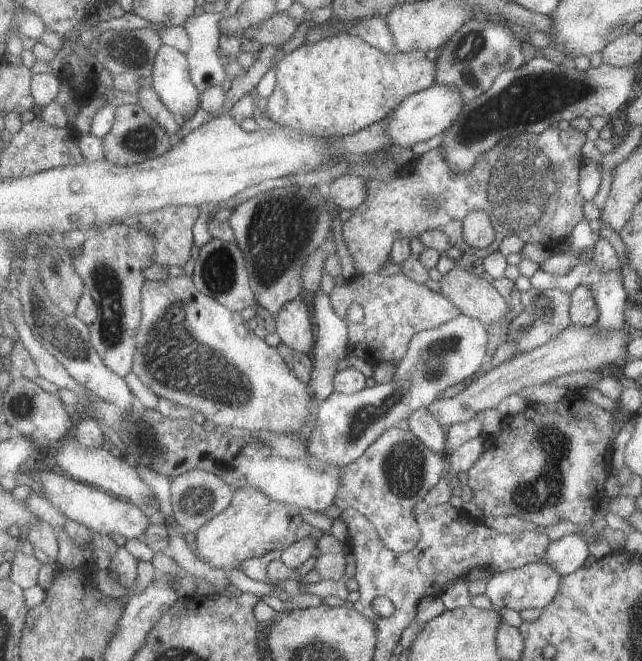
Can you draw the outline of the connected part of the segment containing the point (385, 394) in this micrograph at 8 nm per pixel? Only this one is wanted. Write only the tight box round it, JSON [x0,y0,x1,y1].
[309,314,489,466]

